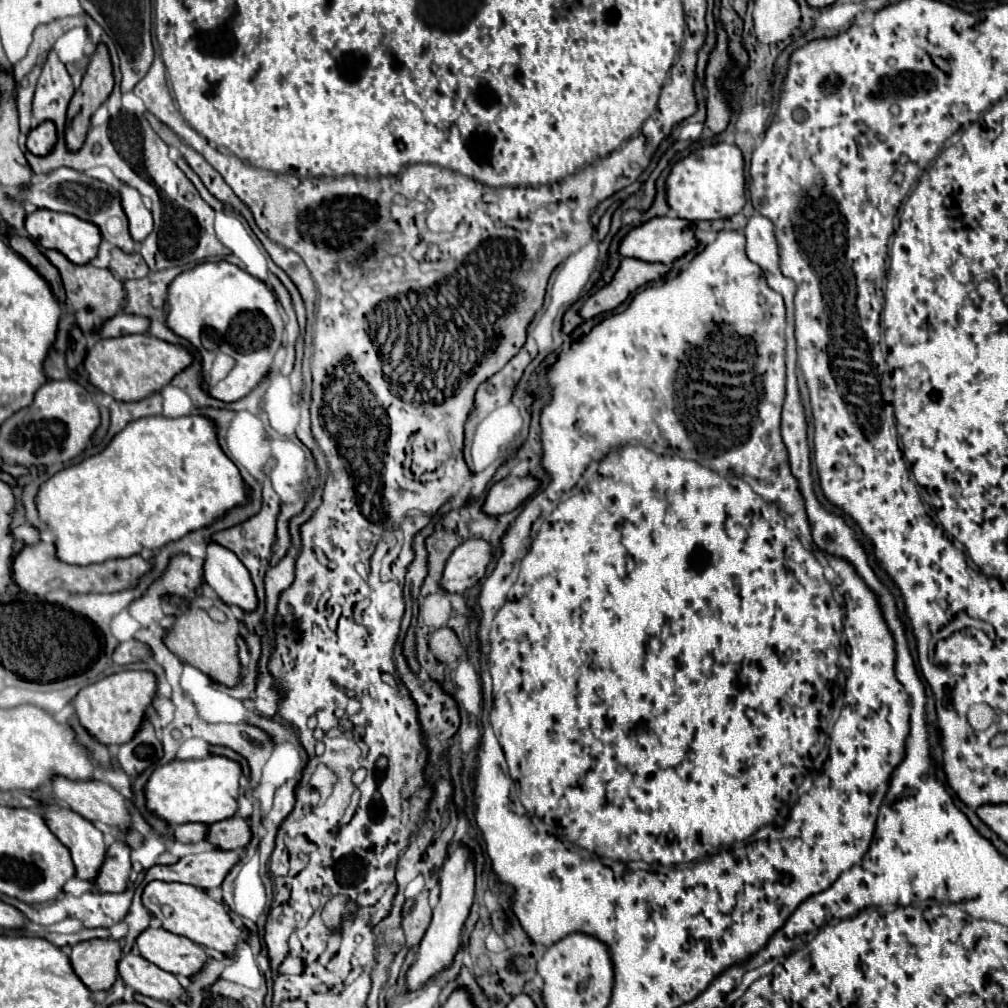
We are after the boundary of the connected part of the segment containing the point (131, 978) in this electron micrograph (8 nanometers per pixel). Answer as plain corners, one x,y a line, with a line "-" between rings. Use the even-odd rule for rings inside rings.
137,952
125,954
117,964
117,972
123,978
123,982
131,986
135,992
141,992
157,1000
173,1002
181,1000
181,996
185,994
183,986
171,972
157,968

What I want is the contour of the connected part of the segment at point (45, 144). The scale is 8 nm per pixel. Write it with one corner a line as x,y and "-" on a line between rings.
41,122
37,128
33,128
27,136
27,150
35,156
45,156
51,152
53,144
57,140
55,126
51,122

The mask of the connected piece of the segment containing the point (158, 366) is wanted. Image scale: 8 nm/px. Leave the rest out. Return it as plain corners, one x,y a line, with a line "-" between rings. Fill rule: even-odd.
147,334
101,338
93,342
91,348
87,348
83,360
83,368
89,374
89,382
103,394
109,394
115,400
123,402
141,400
157,392
189,364
191,364
191,354
183,346
175,346

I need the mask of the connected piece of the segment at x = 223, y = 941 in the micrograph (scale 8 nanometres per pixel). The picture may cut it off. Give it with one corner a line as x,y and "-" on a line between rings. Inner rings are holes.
151,880
145,886
141,898
145,902
145,908
157,920
161,920
165,930
169,930
173,934
179,934
179,936
185,936
185,938
189,938
197,944
207,946
207,948
213,948
215,952
221,952
221,954
231,952
239,940
247,938
247,930
237,928
219,902
211,900
203,890
191,888
189,884

